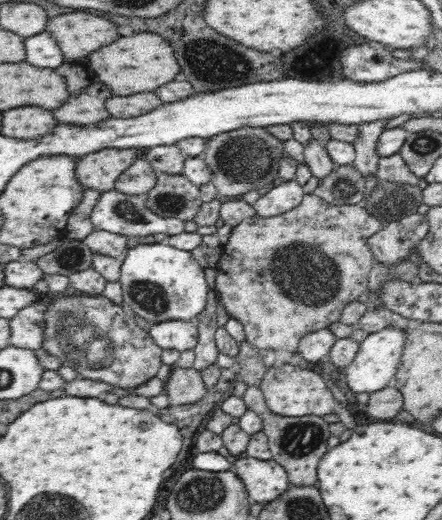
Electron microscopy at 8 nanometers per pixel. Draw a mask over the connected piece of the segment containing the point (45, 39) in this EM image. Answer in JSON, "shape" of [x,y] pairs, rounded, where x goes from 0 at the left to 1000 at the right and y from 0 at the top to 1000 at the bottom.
{"shape":[[[109,62],[57,73],[59,119],[79,129],[127,133],[145,121],[129,79]]]}

